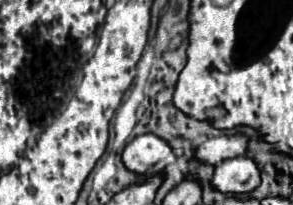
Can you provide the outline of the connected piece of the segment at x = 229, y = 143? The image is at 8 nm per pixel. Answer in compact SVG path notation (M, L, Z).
M233 134L233 136L219 136L219 138L209 138L205 140L199 150L197 150L197 158L207 162L207 164L219 164L225 158L235 158L235 156L243 156L249 148L249 138L245 138L243 134Z

